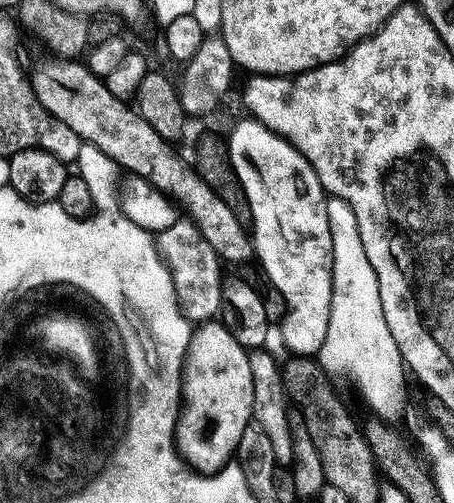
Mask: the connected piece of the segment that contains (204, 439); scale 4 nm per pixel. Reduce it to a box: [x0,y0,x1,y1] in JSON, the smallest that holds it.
[176,319,254,473]

